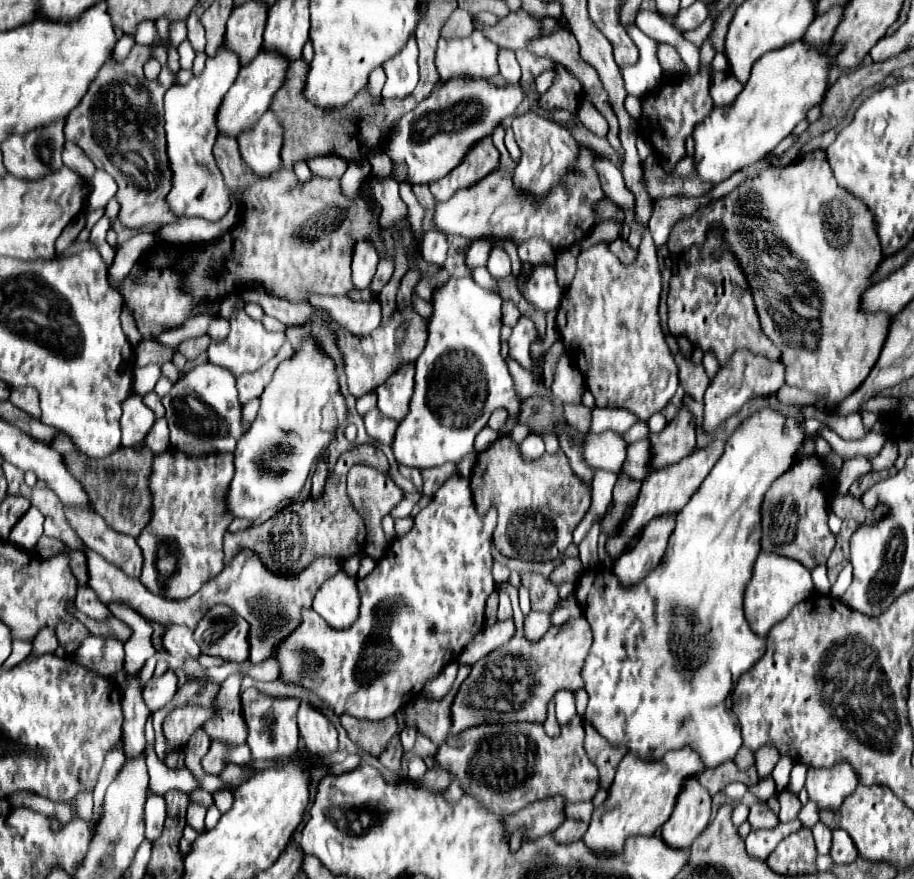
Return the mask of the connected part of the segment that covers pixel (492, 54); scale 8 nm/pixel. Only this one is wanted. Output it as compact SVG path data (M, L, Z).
M480 31L468 39L440 39L438 41L438 73L442 81L460 77L490 79L498 73L498 45L490 43Z

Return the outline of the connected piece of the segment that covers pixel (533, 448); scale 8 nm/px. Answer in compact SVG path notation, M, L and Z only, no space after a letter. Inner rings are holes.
M530 433L528 439L524 439L520 443L520 449L522 449L522 455L526 459L540 459L544 455L544 441L538 435Z

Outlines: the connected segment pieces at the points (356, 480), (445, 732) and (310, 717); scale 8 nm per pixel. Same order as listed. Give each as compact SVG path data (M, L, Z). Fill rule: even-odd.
M354 465L350 471L348 471L348 497L354 505L354 509L364 517L366 521L366 553L378 561L382 559L382 555L386 553L386 547L388 547L388 541L384 537L384 531L382 531L382 517L388 515L404 497L402 489L384 473L380 473L378 469L374 467L368 467L368 465Z
M460 665L458 677L454 681L454 687L452 687L452 691L448 693L446 699L442 699L438 703L412 701L410 705L406 705L406 723L416 723L418 733L430 737L434 741L434 745L438 745L438 747L450 735L450 727L452 727L450 703L454 703L454 695L458 693L458 687L468 677L468 673L470 673L470 667L468 665ZM438 711L442 711L442 715L438 715Z
M300 701L298 709L298 729L300 737L310 753L330 755L338 747L338 731L330 719L326 719L320 711L316 711L308 701Z

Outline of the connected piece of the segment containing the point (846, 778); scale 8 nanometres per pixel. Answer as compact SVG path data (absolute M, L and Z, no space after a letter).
M838 763L828 769L808 769L806 777L808 797L814 799L820 809L838 807L857 784L858 777L850 763Z

